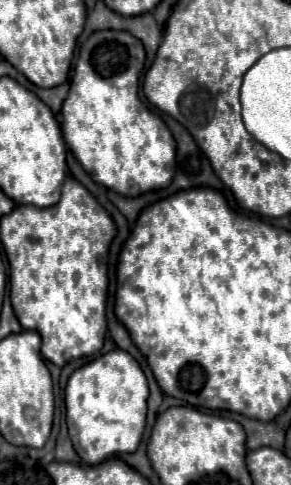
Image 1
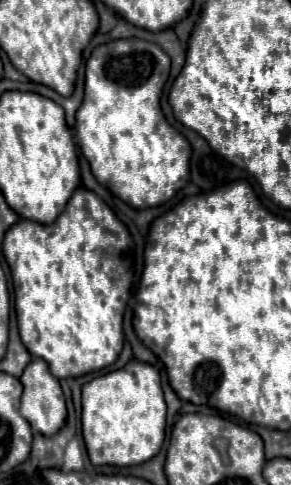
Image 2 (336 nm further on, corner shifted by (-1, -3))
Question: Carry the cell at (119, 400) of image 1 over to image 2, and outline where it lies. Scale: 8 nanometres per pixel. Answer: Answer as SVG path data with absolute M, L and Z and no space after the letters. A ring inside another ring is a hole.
M130 360L124 368L96 376L82 386L82 434L96 466L134 466L154 458L164 442L166 404L154 366Z

